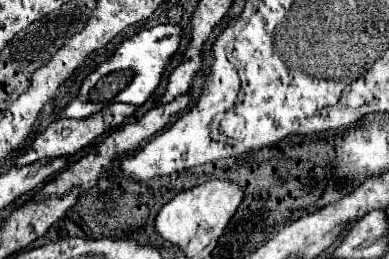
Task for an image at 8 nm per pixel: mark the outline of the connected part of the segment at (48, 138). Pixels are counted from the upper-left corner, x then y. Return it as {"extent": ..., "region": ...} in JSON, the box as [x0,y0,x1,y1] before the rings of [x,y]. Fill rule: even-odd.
{"extent":[16,104,136,168],"region":[[[110,104],[110,108],[104,108],[102,112],[98,112],[98,116],[90,116],[86,120],[56,120],[32,142],[28,152],[24,152],[22,156],[16,158],[16,166],[20,168],[20,166],[32,164],[32,162],[42,160],[42,158],[66,158],[66,156],[72,156],[78,150],[92,144],[104,132],[120,126],[124,122],[124,116],[132,116],[134,110],[136,110],[136,106],[130,106],[130,104]]]}

